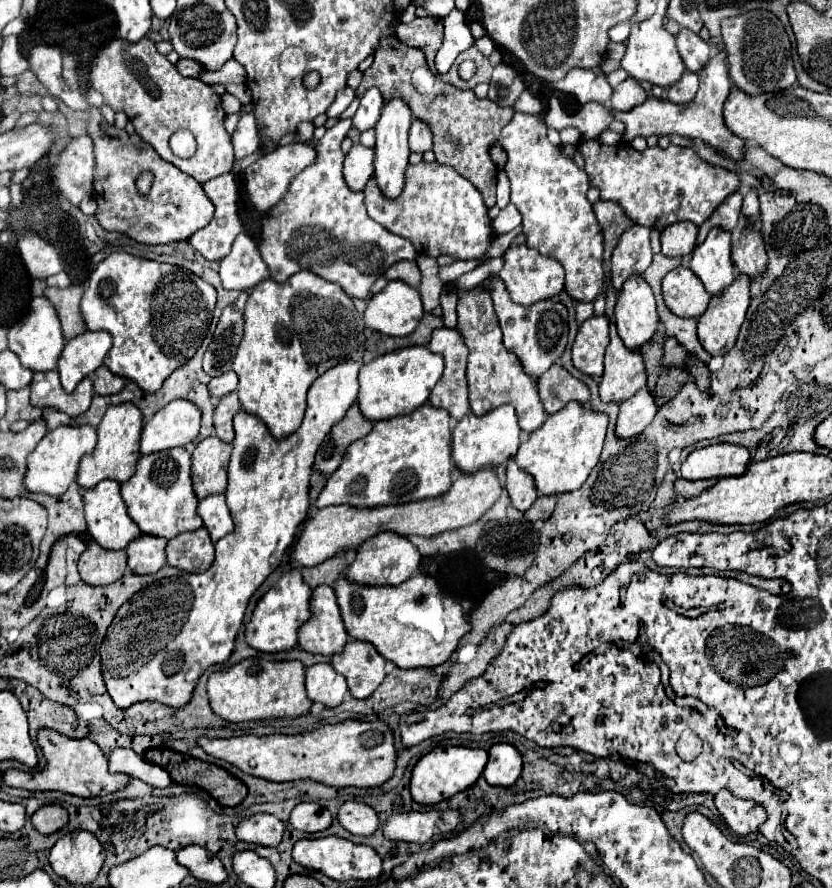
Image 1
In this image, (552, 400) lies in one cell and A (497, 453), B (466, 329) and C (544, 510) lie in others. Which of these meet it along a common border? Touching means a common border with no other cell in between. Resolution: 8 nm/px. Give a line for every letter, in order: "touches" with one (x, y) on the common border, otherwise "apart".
A: apart
B: touches (540, 398)
C: apart

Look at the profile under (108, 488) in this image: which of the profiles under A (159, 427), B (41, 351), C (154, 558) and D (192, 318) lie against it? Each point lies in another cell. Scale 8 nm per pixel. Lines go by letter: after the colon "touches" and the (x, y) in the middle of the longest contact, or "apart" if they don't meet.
A: apart
B: apart
C: touches (132, 540)
D: apart

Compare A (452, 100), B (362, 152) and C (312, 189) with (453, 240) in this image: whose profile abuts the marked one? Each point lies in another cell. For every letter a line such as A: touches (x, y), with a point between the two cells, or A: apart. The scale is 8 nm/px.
A: touches (465, 178)
B: touches (366, 182)
C: touches (384, 226)

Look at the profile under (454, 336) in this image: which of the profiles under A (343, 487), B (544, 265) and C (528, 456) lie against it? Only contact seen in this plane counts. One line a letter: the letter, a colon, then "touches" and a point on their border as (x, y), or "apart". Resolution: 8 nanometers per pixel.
A: touches (440, 407)
B: apart
C: apart

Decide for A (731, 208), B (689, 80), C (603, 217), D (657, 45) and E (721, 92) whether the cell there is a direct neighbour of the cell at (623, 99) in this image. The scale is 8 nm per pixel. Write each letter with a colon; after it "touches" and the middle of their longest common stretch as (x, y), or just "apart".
A: apart
B: apart
C: apart
D: touches (634, 78)
E: touches (632, 107)

